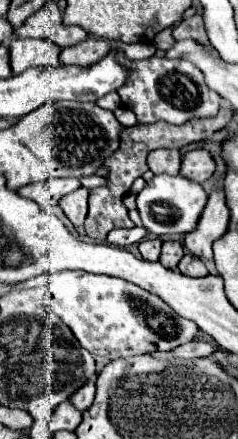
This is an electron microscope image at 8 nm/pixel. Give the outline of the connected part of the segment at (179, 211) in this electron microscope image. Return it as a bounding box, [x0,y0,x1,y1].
[136,173,208,237]

